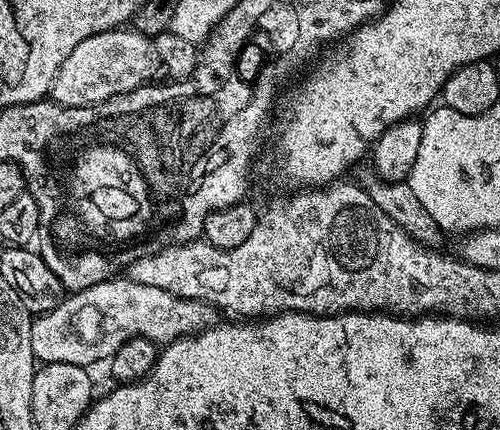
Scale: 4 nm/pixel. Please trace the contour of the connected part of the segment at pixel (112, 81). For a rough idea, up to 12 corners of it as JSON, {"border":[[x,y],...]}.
{"border":[[133,28],[89,36],[51,85],[58,106],[95,106],[156,73]]}

